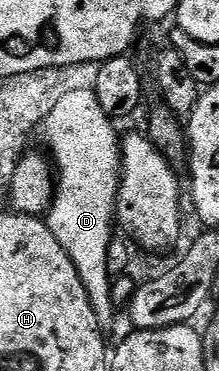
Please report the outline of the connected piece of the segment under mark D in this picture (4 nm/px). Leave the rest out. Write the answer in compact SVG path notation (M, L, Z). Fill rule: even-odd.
M84 89L73 90L59 98L54 110L38 125L56 175L52 206L46 213L48 228L66 254L70 254L82 278L82 286L86 286L90 306L94 306L101 322L108 322L114 311L113 277L107 272L107 252L114 239L112 224L114 228L122 171L122 140L119 135L116 137L112 124L115 124L113 117L104 113L95 91Z

